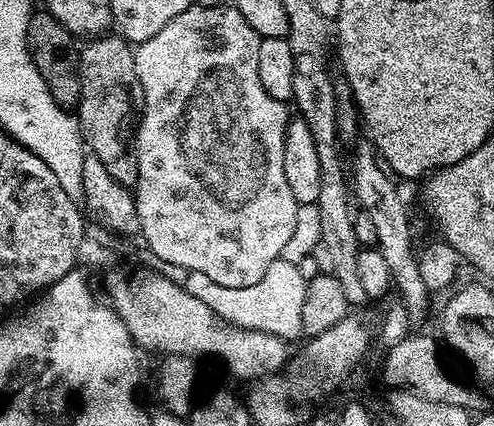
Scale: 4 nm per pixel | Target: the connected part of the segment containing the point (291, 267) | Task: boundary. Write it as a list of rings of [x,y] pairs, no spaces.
[[[279,258],[264,270],[264,278],[260,278],[260,282],[243,288],[219,288],[208,274],[199,272],[186,272],[184,278],[184,287],[192,298],[200,298],[208,310],[238,328],[260,330],[283,338],[297,337],[302,331],[300,309],[304,307],[306,281],[300,276],[298,265],[292,262]]]

